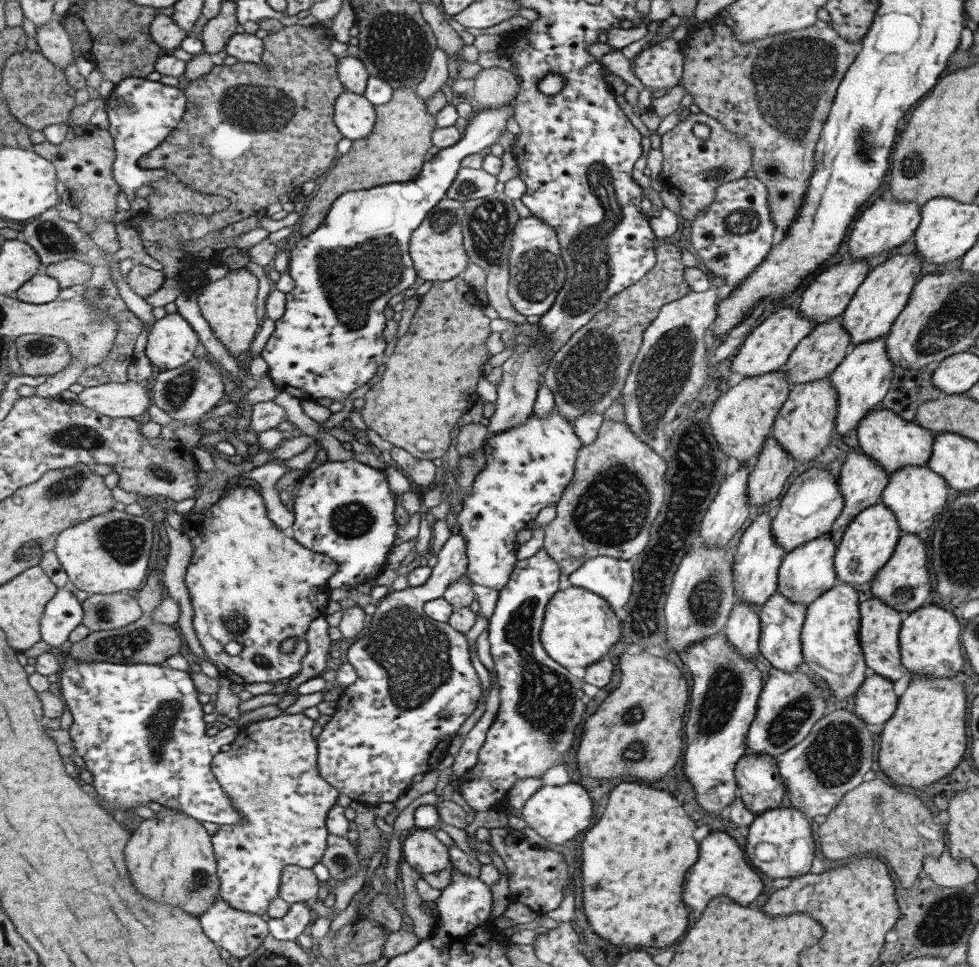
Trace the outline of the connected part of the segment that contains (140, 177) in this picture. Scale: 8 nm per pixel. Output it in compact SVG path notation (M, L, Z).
M127 77L114 85L104 98L104 110L108 118L108 131L112 138L115 159L112 164L112 177L125 193L127 200L133 200L133 192L140 186L165 179L175 180L166 170L144 167L140 161L175 128L182 120L185 110L183 91L177 87L163 85L159 81Z

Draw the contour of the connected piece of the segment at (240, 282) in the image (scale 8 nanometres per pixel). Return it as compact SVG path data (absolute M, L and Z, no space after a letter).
M247 268L227 270L225 276L206 285L197 294L197 308L203 319L211 327L215 340L235 358L248 350L254 334L257 332L257 278Z

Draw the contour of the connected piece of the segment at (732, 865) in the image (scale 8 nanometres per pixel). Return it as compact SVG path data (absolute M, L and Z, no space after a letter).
M715 831L709 833L698 843L697 860L686 870L685 884L683 884L682 902L688 910L703 910L705 904L714 896L726 896L735 904L750 905L757 895L763 891L760 874L754 867L747 864L744 852L739 849L727 833Z

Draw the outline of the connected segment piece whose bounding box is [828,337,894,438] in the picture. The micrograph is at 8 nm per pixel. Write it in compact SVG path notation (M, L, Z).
M885 337L850 347L843 360L828 374L828 381L835 389L837 412L834 418L834 435L841 438L854 430L861 418L877 407L890 385L894 365L887 358Z

